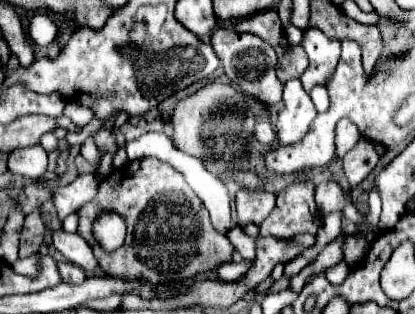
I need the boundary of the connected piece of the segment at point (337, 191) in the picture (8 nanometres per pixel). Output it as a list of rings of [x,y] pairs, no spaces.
[[[324,181],[315,189],[315,202],[323,215],[342,211],[343,206],[351,201],[350,196],[345,196],[341,187],[334,181]]]

